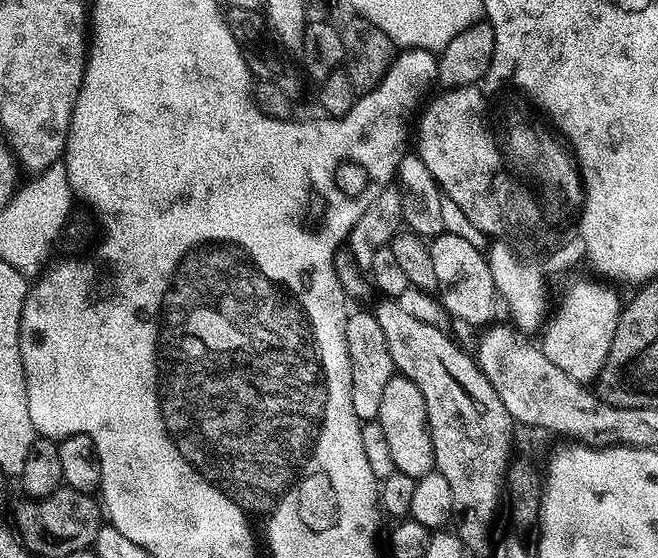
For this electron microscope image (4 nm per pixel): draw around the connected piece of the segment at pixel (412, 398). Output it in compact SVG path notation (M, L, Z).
M393 374L390 382L386 382L386 391L382 393L382 410L378 419L382 431L386 434L386 443L390 445L390 455L394 458L397 472L410 474L410 478L419 480L421 476L434 471L436 459L426 418L426 398L422 398L422 390L418 390L418 386L410 382L410 378Z

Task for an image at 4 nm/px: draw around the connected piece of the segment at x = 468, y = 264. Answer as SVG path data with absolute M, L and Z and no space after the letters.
M447 231L431 237L428 249L430 259L434 261L434 271L438 273L438 300L447 315L452 318L457 316L477 328L487 325L493 319L492 311L498 305L498 293L490 274L487 255L464 238Z

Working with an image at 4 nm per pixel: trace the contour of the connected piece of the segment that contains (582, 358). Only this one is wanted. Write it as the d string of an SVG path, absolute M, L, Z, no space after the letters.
M600 280L574 281L561 294L556 313L547 317L542 328L546 358L550 358L554 366L564 368L570 378L581 382L595 381L606 362L606 354L610 354L610 342L614 342L614 330L618 330L620 321L622 299L610 285L603 284L608 282Z

